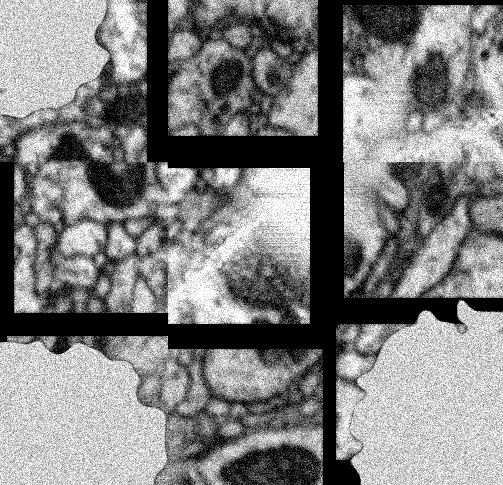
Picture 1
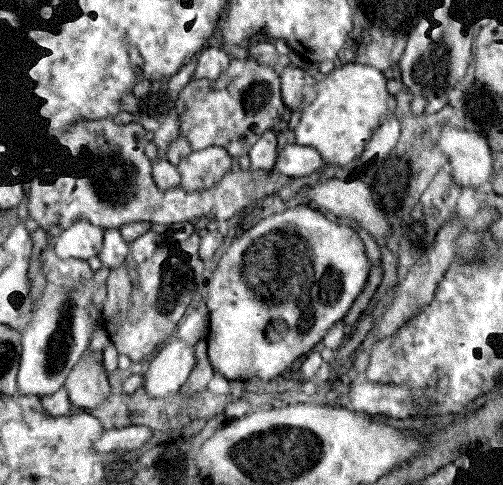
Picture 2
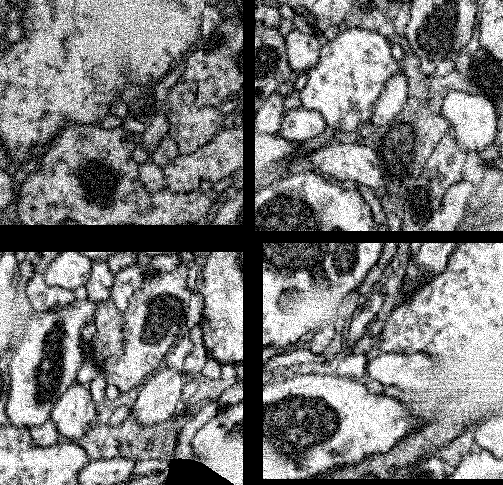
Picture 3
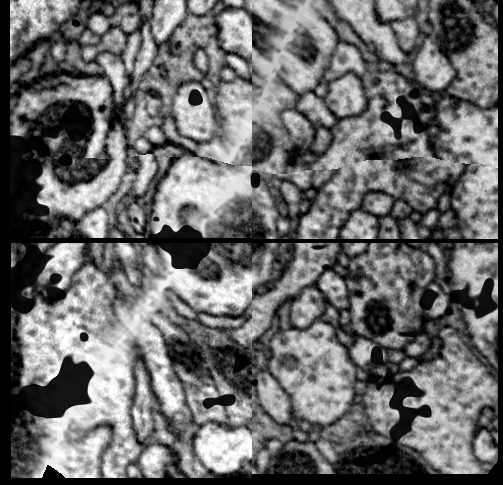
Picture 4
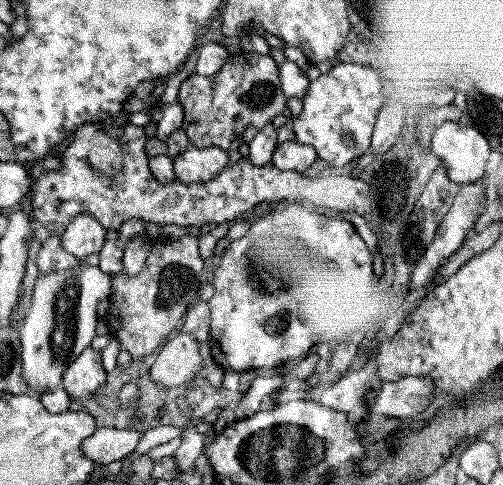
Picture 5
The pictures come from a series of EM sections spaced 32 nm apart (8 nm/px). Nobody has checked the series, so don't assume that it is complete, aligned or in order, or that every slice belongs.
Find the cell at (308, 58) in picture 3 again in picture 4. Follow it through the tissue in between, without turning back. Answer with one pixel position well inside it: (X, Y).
(365, 354)

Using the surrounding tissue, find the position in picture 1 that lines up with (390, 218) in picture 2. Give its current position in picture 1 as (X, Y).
(407, 185)

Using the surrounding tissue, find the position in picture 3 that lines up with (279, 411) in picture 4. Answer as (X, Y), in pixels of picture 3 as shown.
(400, 82)

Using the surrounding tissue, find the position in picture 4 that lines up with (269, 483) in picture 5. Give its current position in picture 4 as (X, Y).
(40, 113)

